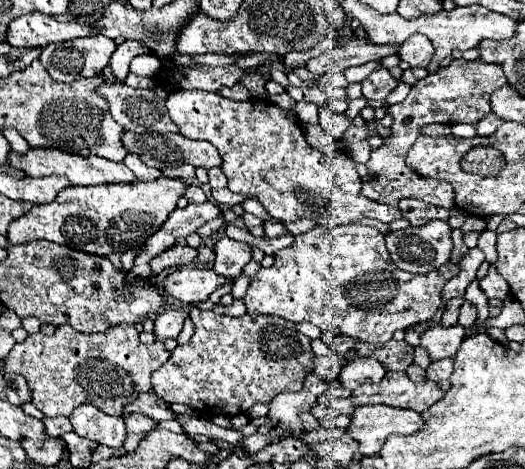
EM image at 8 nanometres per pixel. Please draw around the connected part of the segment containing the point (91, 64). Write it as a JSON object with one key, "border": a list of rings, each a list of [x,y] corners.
{"border":[[[107,36],[75,38],[43,48],[41,64],[57,82],[75,82],[79,78],[95,76],[109,64],[115,42]]]}

